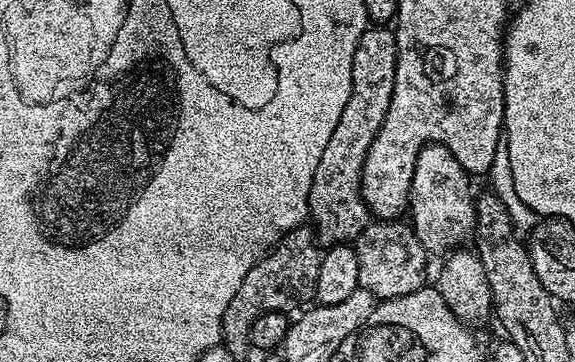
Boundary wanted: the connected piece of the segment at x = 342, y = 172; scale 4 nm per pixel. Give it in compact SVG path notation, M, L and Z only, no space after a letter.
M368 26L360 42L356 42L356 54L352 54L352 94L348 98L347 105L344 106L344 112L340 114L340 122L336 122L336 130L332 130L332 138L328 141L328 146L324 146L320 166L316 166L316 178L312 180L308 220L318 237L319 245L350 244L357 240L358 235L372 222L370 208L362 197L362 171L364 158L368 158L368 146L372 146L380 126L384 126L384 118L388 114L388 102L392 102L397 57L393 27Z

